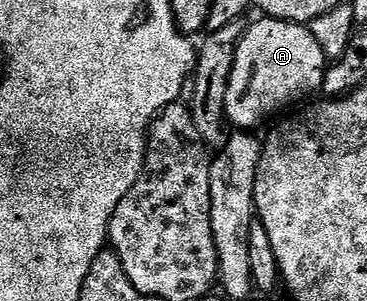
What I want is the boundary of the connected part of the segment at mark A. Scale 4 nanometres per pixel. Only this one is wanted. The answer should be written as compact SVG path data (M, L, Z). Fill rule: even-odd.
M264 16L258 19L241 36L235 64L231 68L231 80L227 84L225 116L241 132L256 131L256 126L267 121L272 114L288 111L298 105L296 102L300 98L318 93L327 69L323 48L319 48L319 40L311 36L308 25Z

